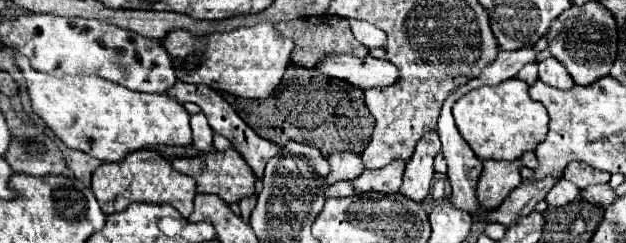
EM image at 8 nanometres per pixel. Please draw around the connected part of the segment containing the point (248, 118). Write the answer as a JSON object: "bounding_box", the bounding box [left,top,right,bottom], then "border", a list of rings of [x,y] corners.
{"bounding_box":[221,74,375,156],"border":[[[323,74],[299,80],[283,80],[265,100],[245,100],[227,92],[221,92],[221,96],[263,138],[279,146],[285,146],[289,140],[313,144],[323,150],[323,156],[329,156],[335,150],[363,152],[375,126],[375,118],[365,106],[363,90]]]}

